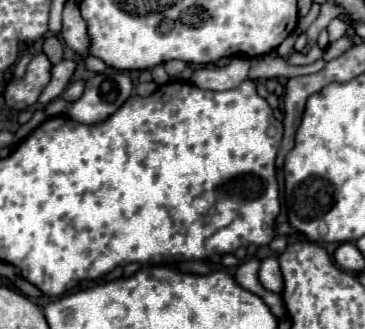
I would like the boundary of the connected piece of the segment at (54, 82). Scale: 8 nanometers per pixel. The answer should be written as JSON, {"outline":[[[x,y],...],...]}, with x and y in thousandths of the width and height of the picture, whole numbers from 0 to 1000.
{"outline":[[[175,179],[159,198],[148,198],[142,204],[142,240],[126,258],[126,271],[115,277],[104,313],[110,319],[129,319],[142,301],[164,295],[164,283],[181,271],[195,246],[203,216],[208,216],[208,188],[197,185],[197,179]]]}

